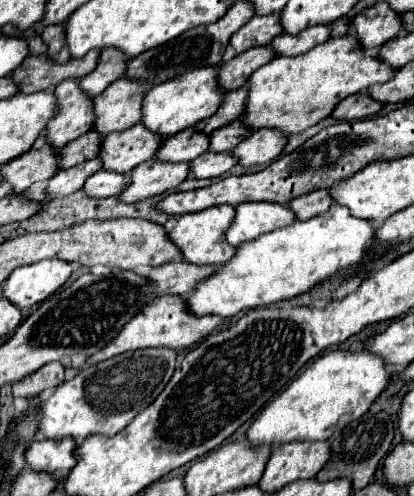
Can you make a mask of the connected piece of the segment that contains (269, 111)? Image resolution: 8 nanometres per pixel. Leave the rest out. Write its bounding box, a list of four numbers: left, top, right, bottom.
[243,36,395,136]

